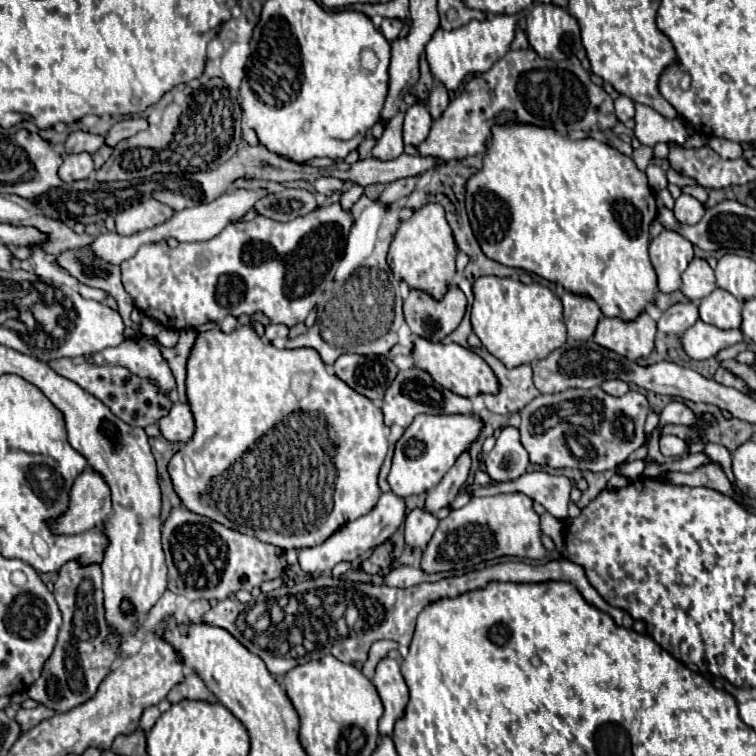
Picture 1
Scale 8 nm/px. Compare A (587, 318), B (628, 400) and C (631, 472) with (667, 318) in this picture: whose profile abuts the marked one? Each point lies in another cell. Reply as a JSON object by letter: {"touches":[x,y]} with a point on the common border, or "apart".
{"A":"apart","B":"apart","C":"apart"}

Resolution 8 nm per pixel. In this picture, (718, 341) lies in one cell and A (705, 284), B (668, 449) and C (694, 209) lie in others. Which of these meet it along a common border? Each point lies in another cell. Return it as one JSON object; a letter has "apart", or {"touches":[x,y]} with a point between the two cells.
{"A":"apart","B":"apart","C":"apart"}

